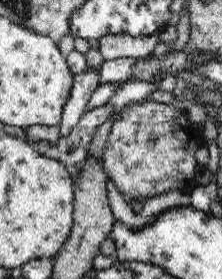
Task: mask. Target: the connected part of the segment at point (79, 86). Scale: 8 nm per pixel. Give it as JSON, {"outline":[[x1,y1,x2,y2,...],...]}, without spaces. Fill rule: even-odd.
{"outline":[[101,68,86,69,84,73,75,77,69,99,67,99,67,105,63,107,63,116,58,125,61,137,67,137,73,127,79,123,81,116,84,115,93,91,97,86,101,85,100,72]]}

